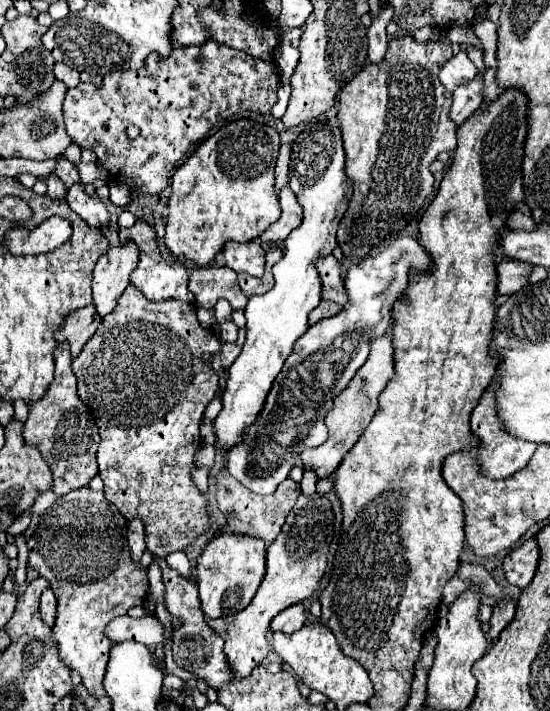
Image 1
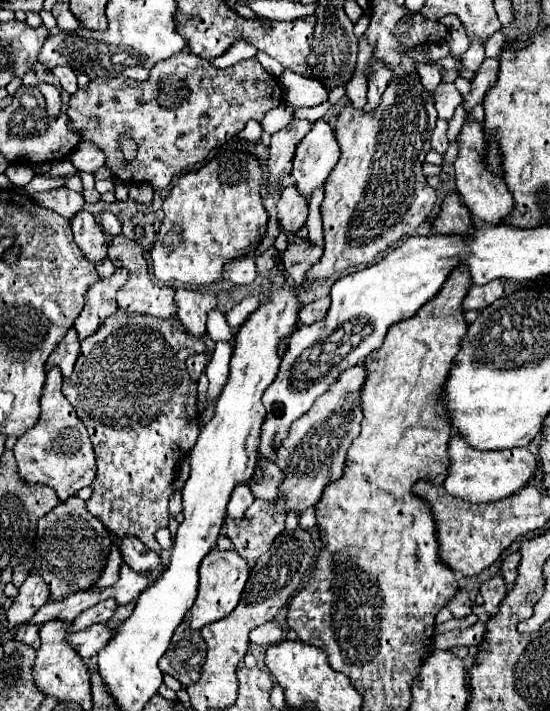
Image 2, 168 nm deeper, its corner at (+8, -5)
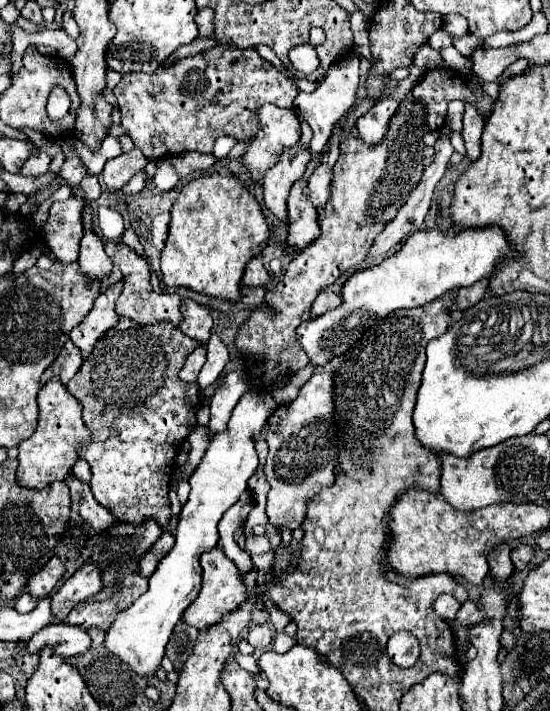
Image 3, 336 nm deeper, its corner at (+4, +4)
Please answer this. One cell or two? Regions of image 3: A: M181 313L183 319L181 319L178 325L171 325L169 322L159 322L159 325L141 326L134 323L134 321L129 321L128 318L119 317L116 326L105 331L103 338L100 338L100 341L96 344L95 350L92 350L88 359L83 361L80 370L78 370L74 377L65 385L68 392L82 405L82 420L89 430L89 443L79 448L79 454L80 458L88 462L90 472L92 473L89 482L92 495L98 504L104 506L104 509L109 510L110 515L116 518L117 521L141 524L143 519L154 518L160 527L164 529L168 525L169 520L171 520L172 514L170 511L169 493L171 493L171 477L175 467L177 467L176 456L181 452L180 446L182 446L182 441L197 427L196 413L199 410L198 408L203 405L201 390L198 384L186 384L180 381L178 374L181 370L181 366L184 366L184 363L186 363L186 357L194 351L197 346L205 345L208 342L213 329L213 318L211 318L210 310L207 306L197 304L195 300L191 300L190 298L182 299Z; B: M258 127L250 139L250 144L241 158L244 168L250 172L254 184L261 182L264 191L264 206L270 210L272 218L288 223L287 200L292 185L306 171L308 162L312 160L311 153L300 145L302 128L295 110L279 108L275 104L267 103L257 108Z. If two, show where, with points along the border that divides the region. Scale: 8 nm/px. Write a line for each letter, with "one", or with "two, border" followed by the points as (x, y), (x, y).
A: two, border (177, 325), (183, 333), (199, 344)
B: two, border (299, 145), (294, 145), (287, 149), (272, 167), (263, 174), (261, 181)

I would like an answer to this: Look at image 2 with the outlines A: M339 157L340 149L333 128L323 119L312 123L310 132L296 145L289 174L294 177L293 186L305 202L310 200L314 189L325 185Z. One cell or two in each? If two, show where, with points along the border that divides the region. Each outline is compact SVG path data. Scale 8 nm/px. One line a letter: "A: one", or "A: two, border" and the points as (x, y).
A: one

